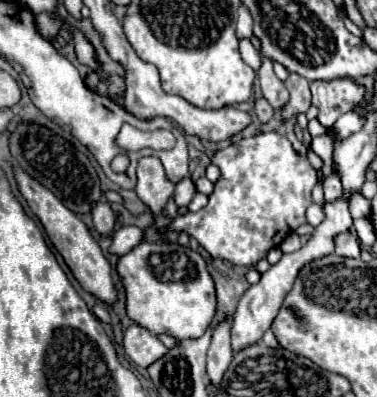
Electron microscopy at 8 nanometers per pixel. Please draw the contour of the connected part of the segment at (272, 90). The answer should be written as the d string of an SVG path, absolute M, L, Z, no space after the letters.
M262 54L262 66L258 70L258 80L260 80L260 88L262 88L262 96L278 110L288 102L288 90L284 86L282 80L276 78L274 70L272 70L272 60L266 58Z

